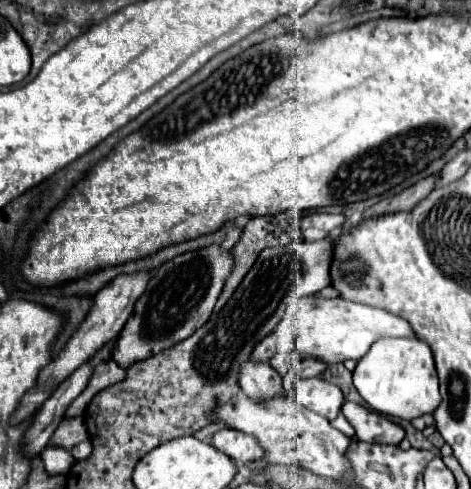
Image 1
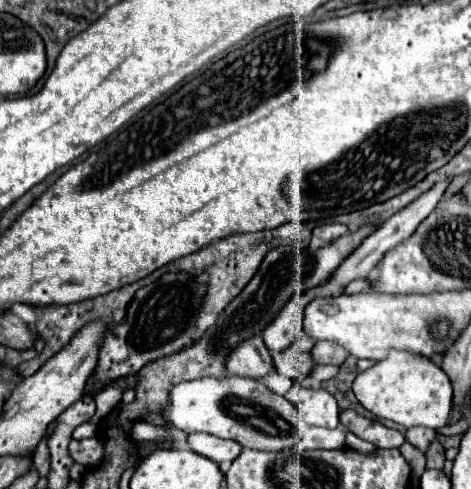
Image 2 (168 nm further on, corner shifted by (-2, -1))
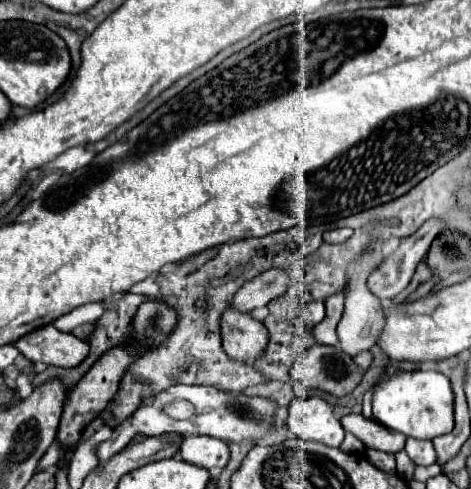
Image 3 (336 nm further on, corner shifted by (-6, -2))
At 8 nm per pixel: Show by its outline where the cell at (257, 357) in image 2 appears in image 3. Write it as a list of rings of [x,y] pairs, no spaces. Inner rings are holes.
[[[227,306],[221,314],[221,340],[229,358],[245,362],[263,356],[269,334],[263,322],[247,312],[237,312],[233,306]]]

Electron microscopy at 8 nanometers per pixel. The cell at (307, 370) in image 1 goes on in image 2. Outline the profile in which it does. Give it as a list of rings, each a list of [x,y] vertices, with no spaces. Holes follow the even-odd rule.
[[[315,343],[315,347],[311,349],[311,357],[313,357],[313,365],[341,365],[347,355],[343,355],[343,351],[339,351],[339,347],[331,347],[331,343]]]

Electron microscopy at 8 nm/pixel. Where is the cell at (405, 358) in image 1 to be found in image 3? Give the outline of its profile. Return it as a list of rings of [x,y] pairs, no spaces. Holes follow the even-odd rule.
[[[417,370],[393,376],[375,388],[373,418],[385,428],[417,440],[433,440],[435,436],[449,434],[455,426],[453,392],[449,380],[435,370]]]

